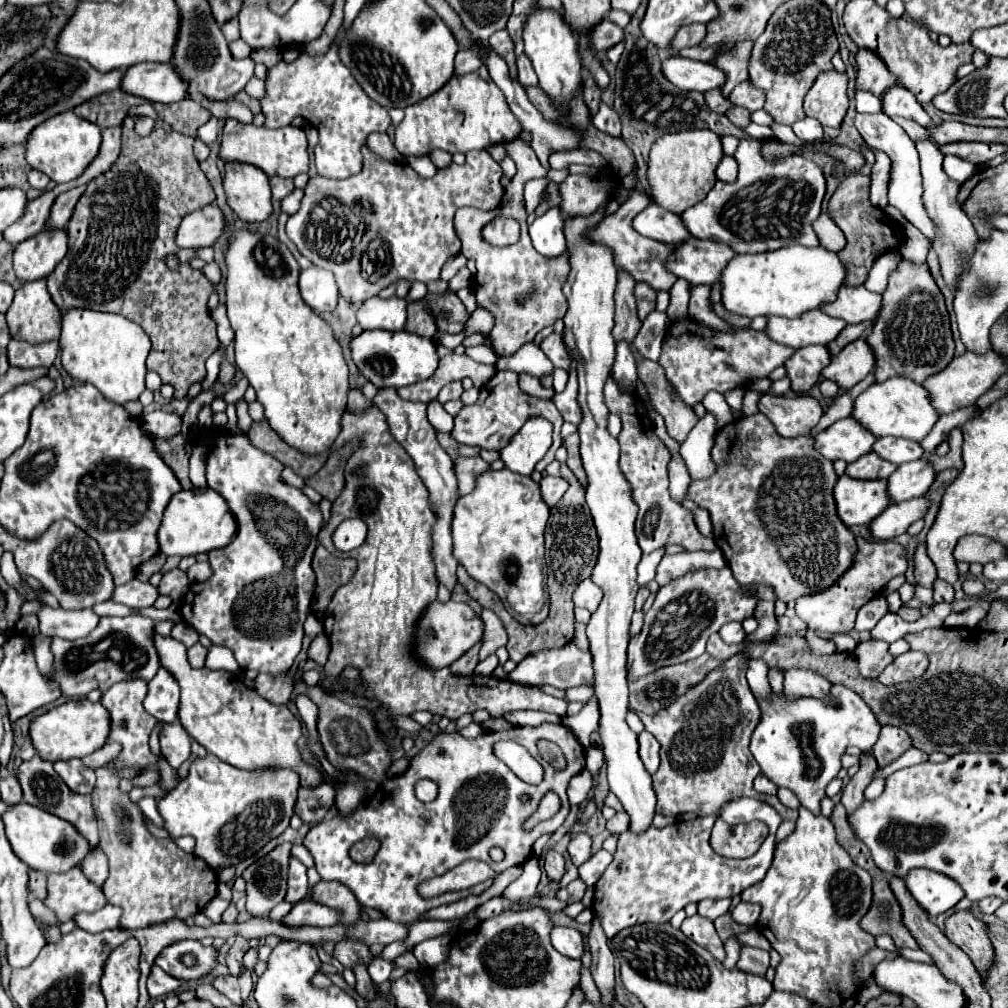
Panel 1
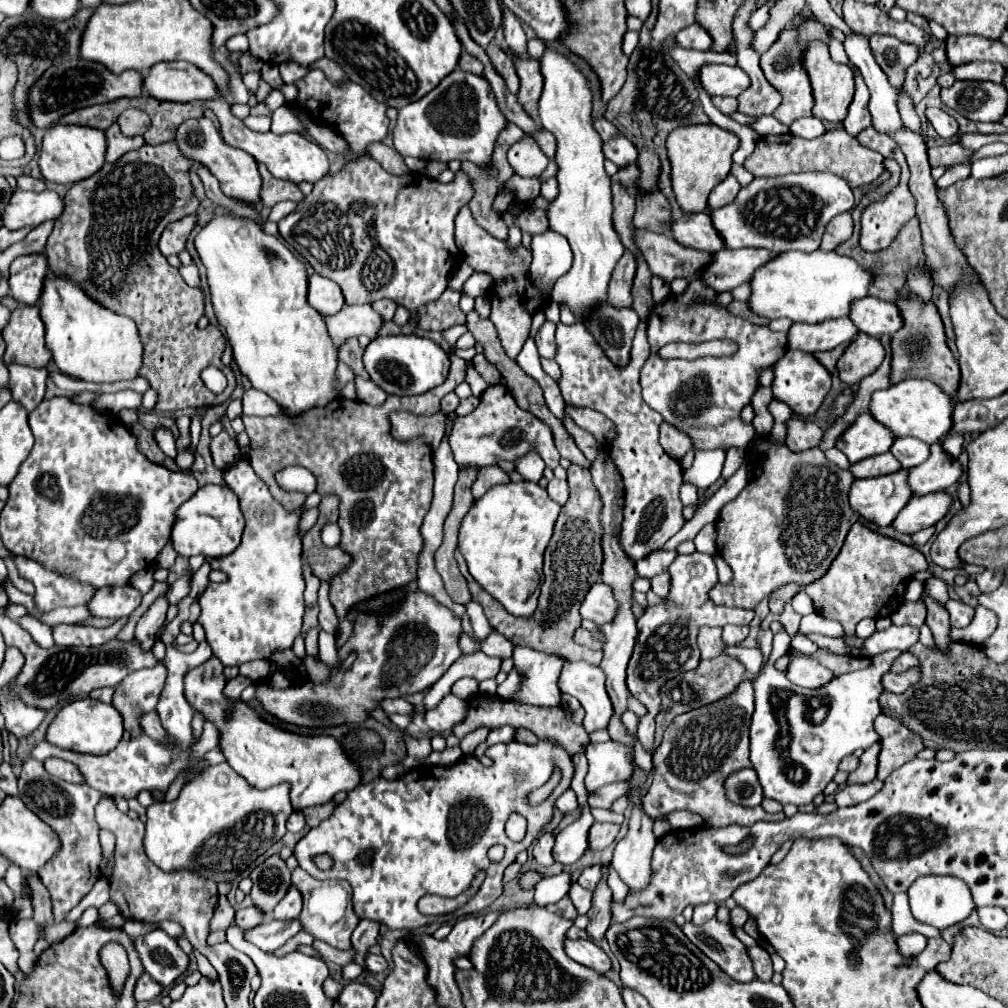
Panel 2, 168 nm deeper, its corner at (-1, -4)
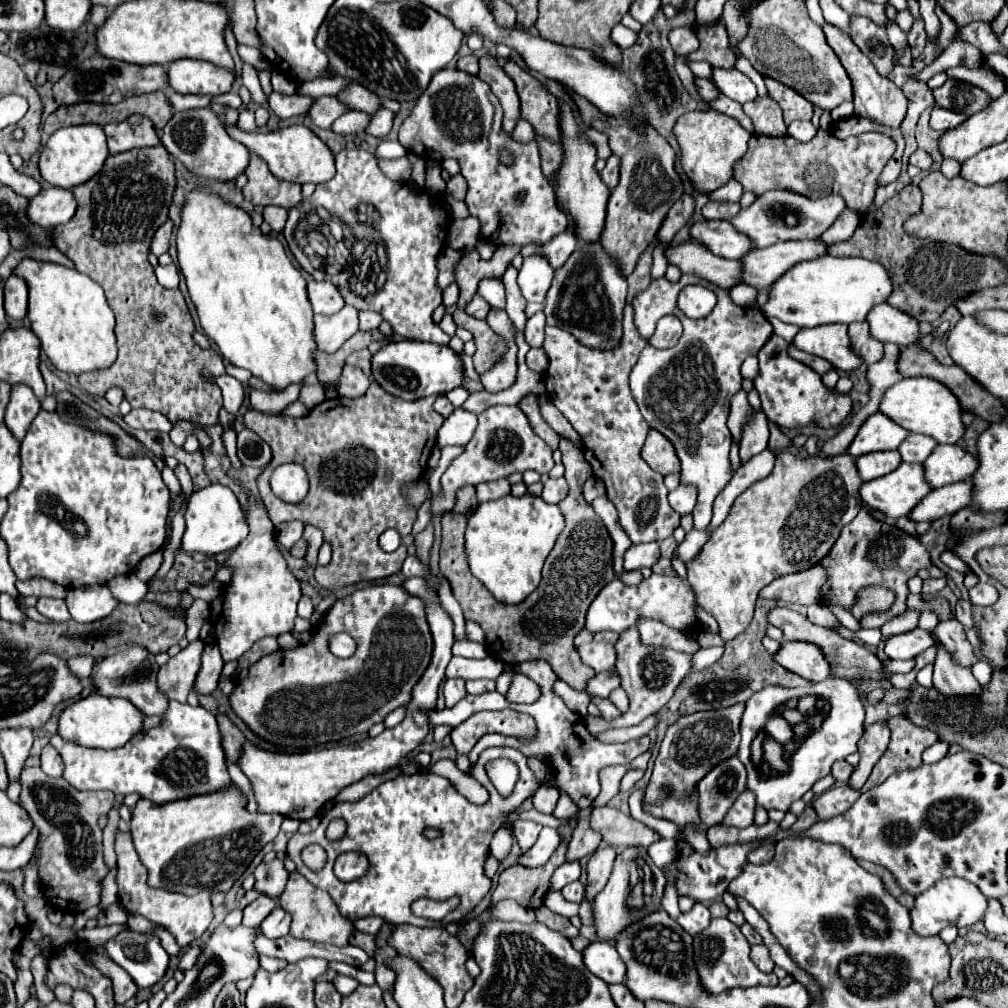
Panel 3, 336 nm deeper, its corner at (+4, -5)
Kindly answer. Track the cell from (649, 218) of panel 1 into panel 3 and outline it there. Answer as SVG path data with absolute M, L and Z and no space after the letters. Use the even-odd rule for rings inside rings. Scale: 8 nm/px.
M725 220L697 222L693 224L691 234L695 240L705 244L713 254L721 258L739 260L755 248L751 238L747 238L745 234L739 234L735 226L731 226L731 222L725 222Z

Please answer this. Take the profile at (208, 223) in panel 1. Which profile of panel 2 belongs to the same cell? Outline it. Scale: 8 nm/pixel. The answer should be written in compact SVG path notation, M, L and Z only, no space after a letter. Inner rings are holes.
M188 215L180 221L170 223L168 229L162 233L160 243L158 243L162 255L170 257L170 255L178 255L178 253L186 251L186 239L192 233L192 229L196 227L196 223L198 223L196 215Z

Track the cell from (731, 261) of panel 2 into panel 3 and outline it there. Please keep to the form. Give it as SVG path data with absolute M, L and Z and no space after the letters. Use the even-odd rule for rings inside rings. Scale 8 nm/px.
M793 240L757 248L747 254L747 258L741 258L741 280L757 290L765 290L787 270L791 270L791 266L803 260L815 260L819 256L827 256L827 244L821 240Z

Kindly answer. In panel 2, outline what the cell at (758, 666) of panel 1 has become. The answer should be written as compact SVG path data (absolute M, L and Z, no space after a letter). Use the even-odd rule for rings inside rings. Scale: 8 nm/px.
M726 647L726 653L740 659L742 665L750 673L758 673L762 667L762 653L760 649L746 649L746 647Z

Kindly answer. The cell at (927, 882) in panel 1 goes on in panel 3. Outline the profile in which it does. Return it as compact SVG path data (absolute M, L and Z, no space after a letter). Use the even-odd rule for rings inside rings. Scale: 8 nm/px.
M943 878L933 888L915 898L915 906L911 908L913 928L921 936L935 936L947 926L971 926L983 918L987 902L987 896L973 882L967 882L963 878Z

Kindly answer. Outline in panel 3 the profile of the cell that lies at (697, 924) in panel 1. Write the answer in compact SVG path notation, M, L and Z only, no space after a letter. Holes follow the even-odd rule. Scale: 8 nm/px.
M713 918L711 926L695 936L693 950L695 950L693 958L695 958L695 970L699 974L699 982L703 982L703 988L707 988L709 994L719 994L721 990L740 986L747 988L778 984L779 980L773 972L763 973L751 962L747 938L741 934L739 926L735 926L727 918Z

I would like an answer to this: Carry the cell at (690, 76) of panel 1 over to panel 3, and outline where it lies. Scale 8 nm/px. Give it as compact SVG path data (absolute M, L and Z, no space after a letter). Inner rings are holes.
M715 68L713 70L713 82L717 84L717 88L725 96L729 96L731 100L737 100L739 104L745 104L745 102L751 102L757 98L755 84L745 74L741 74L739 70Z

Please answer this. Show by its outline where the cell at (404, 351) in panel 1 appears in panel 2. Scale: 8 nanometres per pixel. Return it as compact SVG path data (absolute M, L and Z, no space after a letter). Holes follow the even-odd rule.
M418 335L376 337L364 351L364 367L370 379L390 395L420 395L444 383L450 367L448 355L440 345Z

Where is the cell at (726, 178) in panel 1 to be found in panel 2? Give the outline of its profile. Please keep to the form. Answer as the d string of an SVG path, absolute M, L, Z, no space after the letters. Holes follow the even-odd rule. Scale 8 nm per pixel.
M728 175L712 193L710 193L710 199L708 199L708 205L714 209L714 207L722 207L726 203L730 203L736 193L740 191L740 183L736 181L734 175Z

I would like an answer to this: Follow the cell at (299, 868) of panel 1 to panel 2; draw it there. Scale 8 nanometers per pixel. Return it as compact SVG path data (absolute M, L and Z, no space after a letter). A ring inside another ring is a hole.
M288 889L288 893L284 895L284 899L276 905L274 909L274 919L282 919L282 921L290 921L296 919L302 911L302 897L298 889Z

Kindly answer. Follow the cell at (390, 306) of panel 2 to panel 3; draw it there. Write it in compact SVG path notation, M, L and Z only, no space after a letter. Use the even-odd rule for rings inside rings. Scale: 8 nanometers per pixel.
M373 310L359 312L359 330L373 330L381 324L381 316Z

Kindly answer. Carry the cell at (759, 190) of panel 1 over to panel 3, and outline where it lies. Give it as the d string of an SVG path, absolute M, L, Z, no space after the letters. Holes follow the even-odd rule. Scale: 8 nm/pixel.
M771 190L759 196L749 208L743 208L731 220L731 224L741 234L753 238L757 248L765 248L779 240L803 240L805 236L809 236L809 240L817 240L843 210L845 210L845 202L841 196L823 196L819 200L809 200L789 190Z

